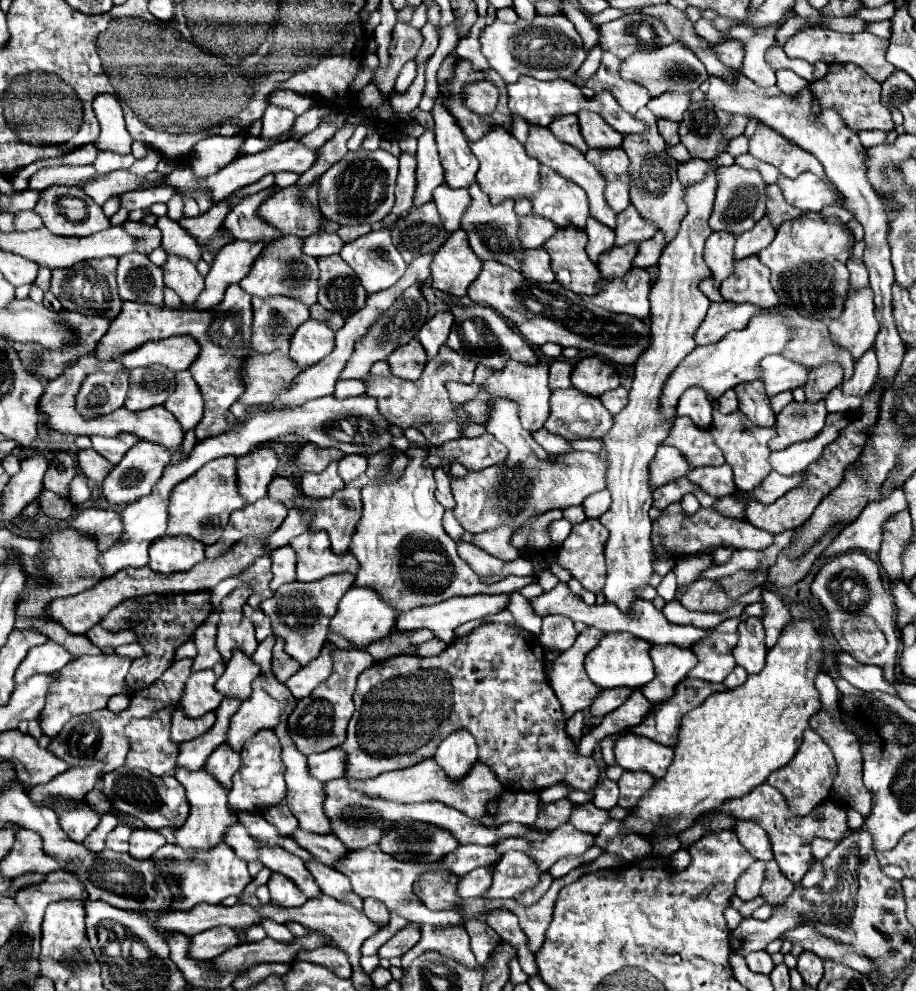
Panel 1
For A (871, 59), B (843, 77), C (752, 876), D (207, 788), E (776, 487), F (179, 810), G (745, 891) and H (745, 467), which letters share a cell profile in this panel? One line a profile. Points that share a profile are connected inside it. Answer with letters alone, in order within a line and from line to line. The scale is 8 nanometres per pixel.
A
B
C G
D
E
F
H

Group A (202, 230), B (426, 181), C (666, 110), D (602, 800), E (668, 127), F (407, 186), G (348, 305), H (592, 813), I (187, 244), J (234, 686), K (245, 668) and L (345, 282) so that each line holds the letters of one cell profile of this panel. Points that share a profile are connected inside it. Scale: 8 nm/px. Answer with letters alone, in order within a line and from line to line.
A
B
C
D
E
F
G L
H
I
J K

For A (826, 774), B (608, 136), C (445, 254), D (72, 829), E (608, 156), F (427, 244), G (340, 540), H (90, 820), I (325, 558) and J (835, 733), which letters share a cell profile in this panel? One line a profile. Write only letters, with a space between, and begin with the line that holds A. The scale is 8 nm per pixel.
A
B
C
D H
E
F
G
I
J

